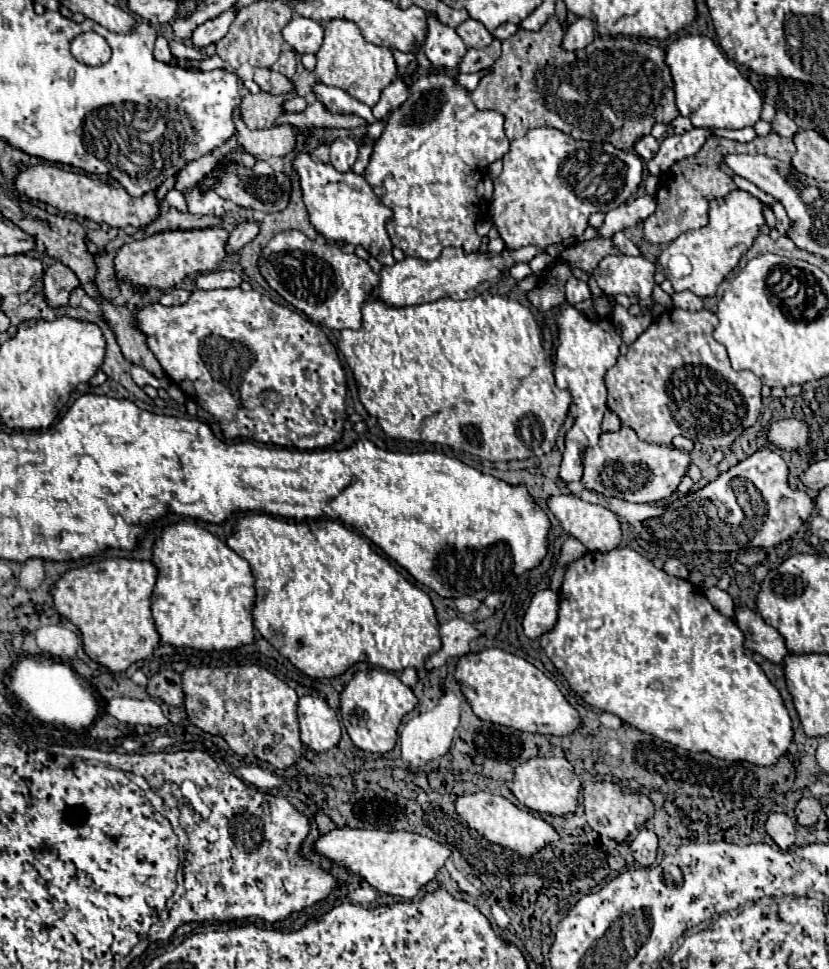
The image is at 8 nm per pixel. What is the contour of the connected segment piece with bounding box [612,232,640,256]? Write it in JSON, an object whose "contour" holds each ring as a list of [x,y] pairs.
{"contour":[[[616,232],[616,234],[612,236],[612,242],[614,242],[614,246],[620,250],[620,254],[626,254],[626,256],[638,256],[638,254],[640,254],[640,250],[624,236],[624,232]]]}

